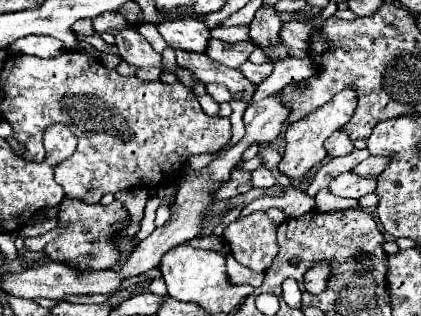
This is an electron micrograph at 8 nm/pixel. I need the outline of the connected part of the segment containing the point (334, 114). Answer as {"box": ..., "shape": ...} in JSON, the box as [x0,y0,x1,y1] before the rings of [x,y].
{"box":[279,87,357,179],"shape":[[[351,87],[351,89],[343,89],[341,93],[337,93],[329,103],[317,107],[315,111],[311,111],[307,117],[295,121],[289,125],[287,133],[285,133],[285,155],[279,163],[279,171],[285,173],[287,177],[293,177],[293,179],[299,179],[303,177],[313,165],[317,165],[319,161],[325,159],[327,151],[323,147],[325,139],[339,127],[345,125],[345,121],[349,121],[355,113],[355,105],[357,105],[357,89]]]}

